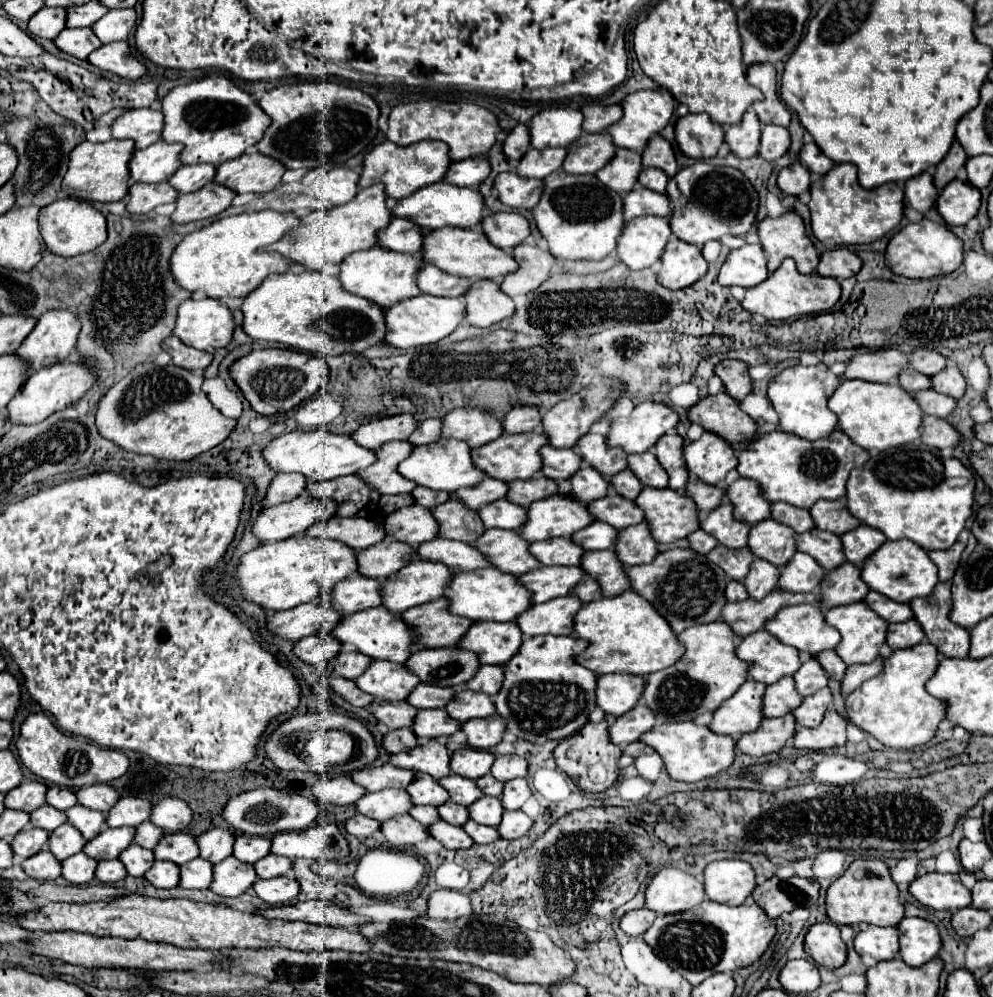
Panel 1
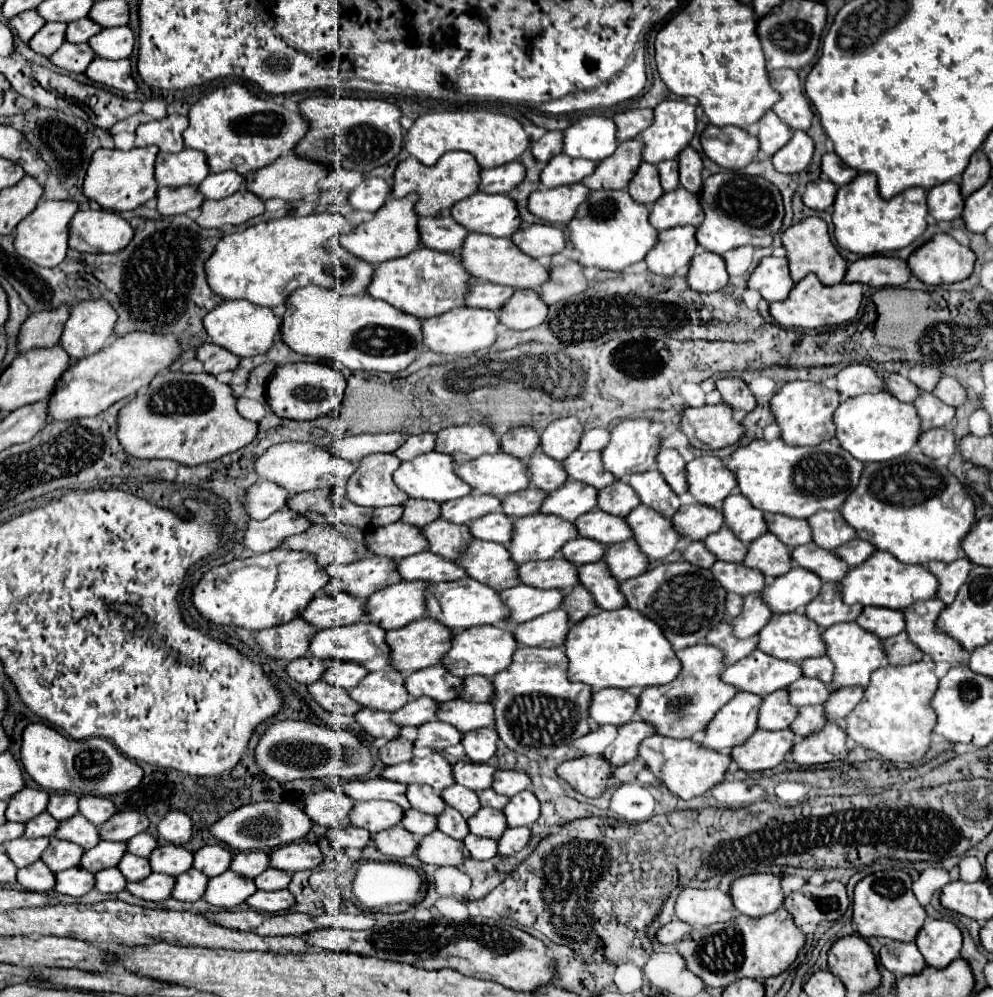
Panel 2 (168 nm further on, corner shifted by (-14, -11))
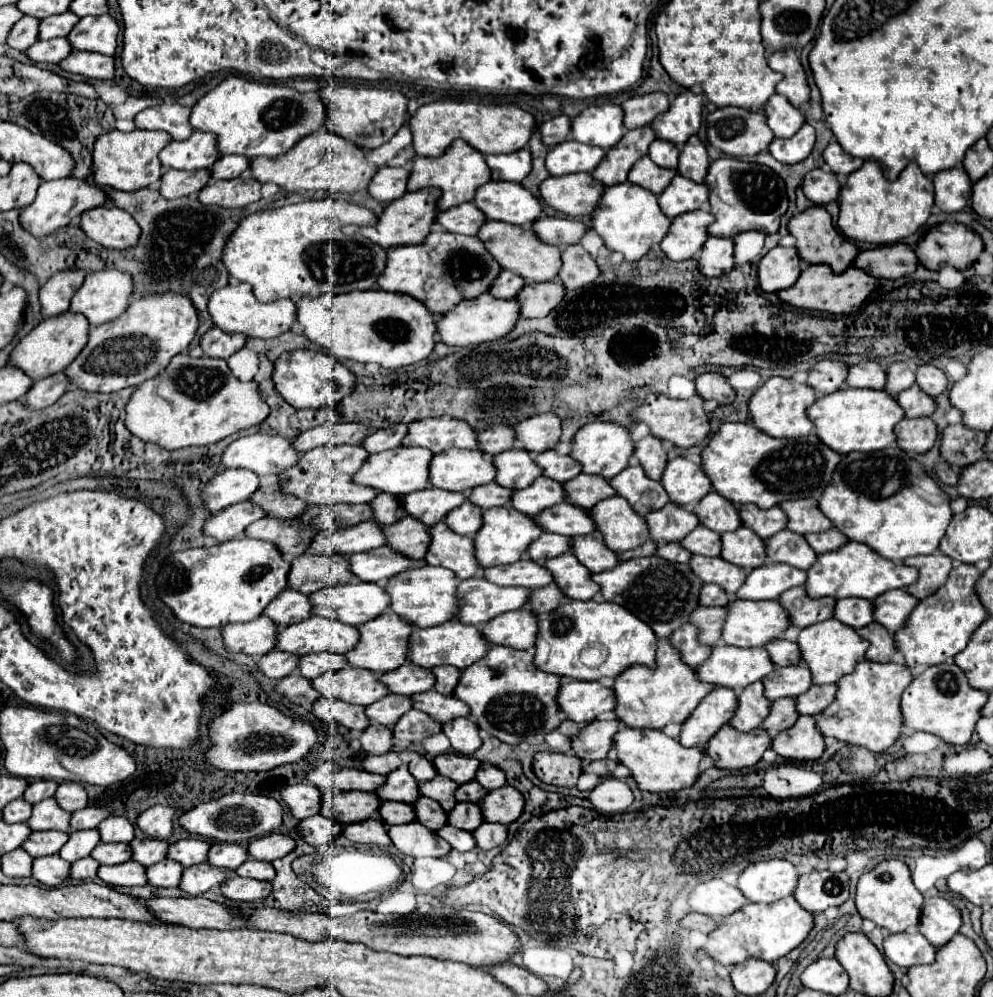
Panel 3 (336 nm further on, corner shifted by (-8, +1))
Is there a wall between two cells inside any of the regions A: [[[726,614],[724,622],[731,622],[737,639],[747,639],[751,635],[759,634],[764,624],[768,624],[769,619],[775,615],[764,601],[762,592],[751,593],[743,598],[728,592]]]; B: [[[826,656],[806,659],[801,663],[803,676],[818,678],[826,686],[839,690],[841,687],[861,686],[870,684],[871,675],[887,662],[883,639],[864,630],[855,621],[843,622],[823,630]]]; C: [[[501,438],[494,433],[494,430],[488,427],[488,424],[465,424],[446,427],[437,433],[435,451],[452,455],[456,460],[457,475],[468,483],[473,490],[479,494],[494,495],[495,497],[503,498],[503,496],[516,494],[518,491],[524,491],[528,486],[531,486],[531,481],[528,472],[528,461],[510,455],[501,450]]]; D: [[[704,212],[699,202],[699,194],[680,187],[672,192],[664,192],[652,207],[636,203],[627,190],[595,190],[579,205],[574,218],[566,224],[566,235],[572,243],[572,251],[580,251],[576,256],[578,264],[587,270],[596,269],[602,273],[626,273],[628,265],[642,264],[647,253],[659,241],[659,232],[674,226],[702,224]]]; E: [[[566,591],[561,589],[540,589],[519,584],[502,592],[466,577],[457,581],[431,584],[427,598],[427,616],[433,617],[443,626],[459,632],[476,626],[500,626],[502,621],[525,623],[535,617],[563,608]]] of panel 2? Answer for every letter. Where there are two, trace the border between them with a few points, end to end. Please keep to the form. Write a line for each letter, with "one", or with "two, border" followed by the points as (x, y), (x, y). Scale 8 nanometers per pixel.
A: two, border (743, 598), (743, 606), (740, 612), (735, 616), (727, 616)
B: two, border (826, 655), (834, 668), (832, 686)
C: two, border (500, 451), (481, 454), (476, 458), (457, 464)
D: two, border (649, 208), (648, 221), (659, 231)
E: two, border (500, 592), (500, 598), (508, 607), (509, 616), (507, 620)

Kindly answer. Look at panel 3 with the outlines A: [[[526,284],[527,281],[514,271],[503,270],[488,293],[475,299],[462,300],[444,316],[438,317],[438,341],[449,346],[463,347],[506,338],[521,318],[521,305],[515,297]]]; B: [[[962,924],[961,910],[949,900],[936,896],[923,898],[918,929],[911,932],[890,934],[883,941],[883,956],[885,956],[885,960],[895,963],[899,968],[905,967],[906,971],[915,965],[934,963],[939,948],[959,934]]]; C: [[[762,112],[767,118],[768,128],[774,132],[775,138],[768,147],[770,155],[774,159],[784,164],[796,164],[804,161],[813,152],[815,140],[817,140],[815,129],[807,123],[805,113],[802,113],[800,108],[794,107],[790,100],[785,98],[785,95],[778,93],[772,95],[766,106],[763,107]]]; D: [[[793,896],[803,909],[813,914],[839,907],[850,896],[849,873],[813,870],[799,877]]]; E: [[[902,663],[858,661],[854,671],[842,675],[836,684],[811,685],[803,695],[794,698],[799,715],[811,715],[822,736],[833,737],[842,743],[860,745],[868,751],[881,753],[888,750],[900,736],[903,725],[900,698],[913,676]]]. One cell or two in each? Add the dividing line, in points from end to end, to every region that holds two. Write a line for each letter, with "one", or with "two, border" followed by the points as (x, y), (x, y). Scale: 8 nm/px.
A: two, border (489, 293), (500, 298), (514, 298)
B: two, border (916, 930), (927, 940), (938, 948)
C: two, border (806, 123), (788, 137), (775, 138)
D: one
E: two, border (835, 684), (836, 690), (833, 699), (813, 716)

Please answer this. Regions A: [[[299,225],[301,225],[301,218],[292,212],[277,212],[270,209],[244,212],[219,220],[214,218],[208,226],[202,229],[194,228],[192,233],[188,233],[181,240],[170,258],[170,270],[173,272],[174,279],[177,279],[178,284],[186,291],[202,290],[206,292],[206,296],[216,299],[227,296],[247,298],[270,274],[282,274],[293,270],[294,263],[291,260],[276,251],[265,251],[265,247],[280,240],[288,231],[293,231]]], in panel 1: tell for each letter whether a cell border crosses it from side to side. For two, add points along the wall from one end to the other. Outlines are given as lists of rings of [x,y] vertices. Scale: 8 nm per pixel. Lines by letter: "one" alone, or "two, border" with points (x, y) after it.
A: one

